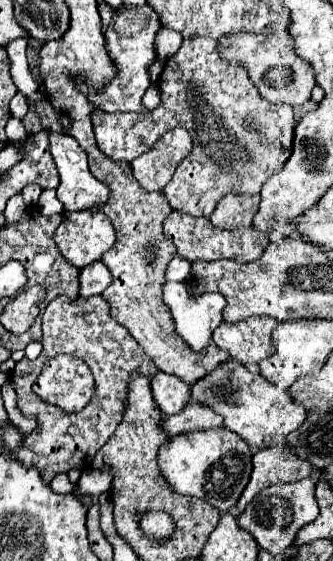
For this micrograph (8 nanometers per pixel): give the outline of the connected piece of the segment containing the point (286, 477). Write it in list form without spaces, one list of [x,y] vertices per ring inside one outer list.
[[[279,443],[269,449],[261,449],[253,455],[253,473],[251,481],[247,483],[241,499],[237,501],[237,519],[241,511],[251,503],[251,499],[265,487],[273,483],[289,483],[303,477],[309,477],[313,473],[313,467],[305,461],[301,461],[293,451],[287,447],[287,443]]]

